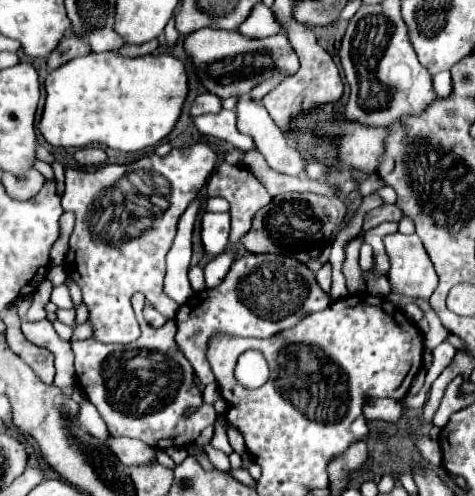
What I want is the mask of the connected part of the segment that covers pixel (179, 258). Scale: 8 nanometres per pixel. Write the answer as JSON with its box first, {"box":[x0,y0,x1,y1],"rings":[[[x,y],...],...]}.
{"box":[164,198,200,304],"rings":[[[196,198],[190,208],[182,214],[178,222],[178,232],[174,244],[166,256],[166,276],[164,276],[164,294],[172,298],[176,304],[184,304],[192,296],[192,288],[188,282],[188,266],[192,256],[192,228],[200,208],[200,200]]]}

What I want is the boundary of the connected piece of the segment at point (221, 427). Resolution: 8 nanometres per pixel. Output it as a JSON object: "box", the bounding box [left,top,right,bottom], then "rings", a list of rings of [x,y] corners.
{"box":[210,422,232,454],"rings":[[[216,422],[214,424],[214,436],[212,436],[212,442],[210,442],[214,448],[230,454],[232,448],[228,444],[228,436],[226,436],[226,424],[224,422]]]}

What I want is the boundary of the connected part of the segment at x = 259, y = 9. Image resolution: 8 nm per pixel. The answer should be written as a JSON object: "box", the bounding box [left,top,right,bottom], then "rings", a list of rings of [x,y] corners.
{"box":[238,4,284,38],"rings":[[[256,4],[254,10],[250,12],[250,16],[246,18],[246,22],[238,28],[238,32],[242,32],[242,36],[246,38],[268,38],[268,36],[276,36],[280,32],[284,32],[282,24],[278,22],[276,14],[264,6],[264,4]]]}

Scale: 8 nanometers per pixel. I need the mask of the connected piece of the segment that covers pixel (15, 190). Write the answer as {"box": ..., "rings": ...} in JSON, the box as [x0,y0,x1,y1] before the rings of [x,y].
{"box":[2,170,44,200],"rings":[[[28,170],[24,178],[14,176],[12,172],[2,174],[2,184],[4,184],[6,192],[14,198],[20,198],[20,200],[34,196],[42,188],[42,182],[44,182],[44,176],[38,170],[32,170],[32,172]]]}

